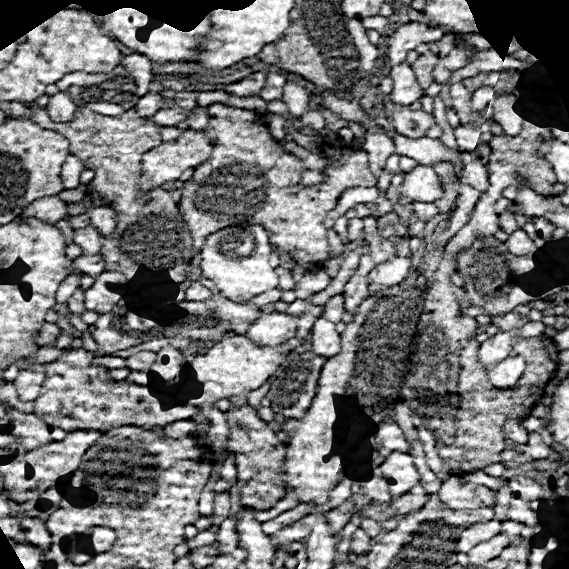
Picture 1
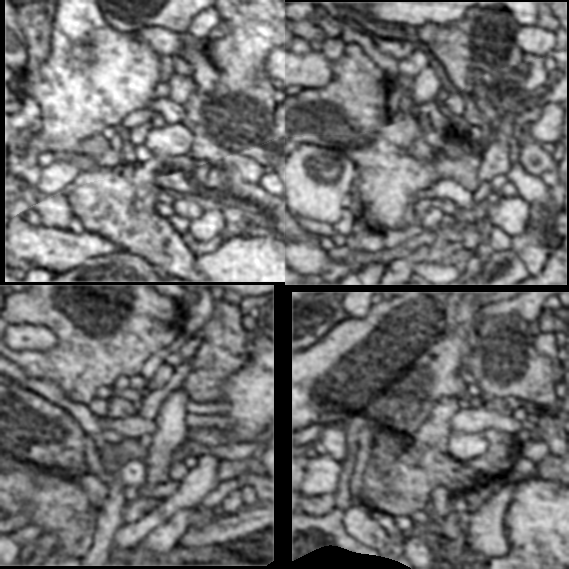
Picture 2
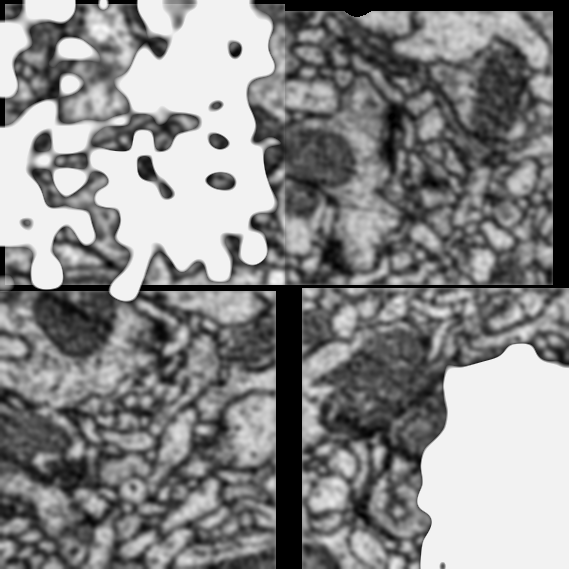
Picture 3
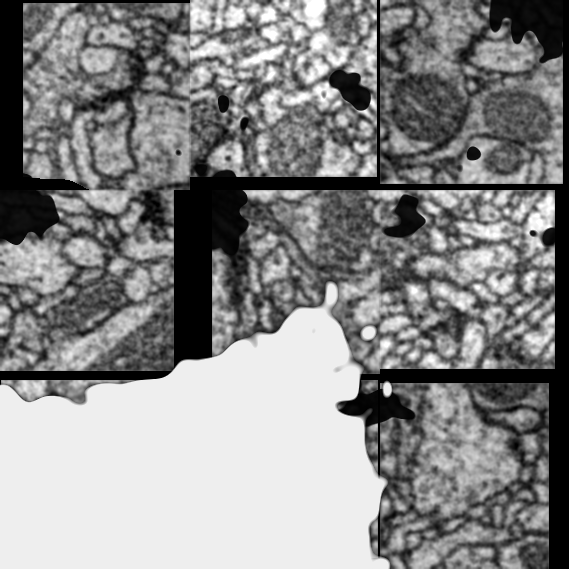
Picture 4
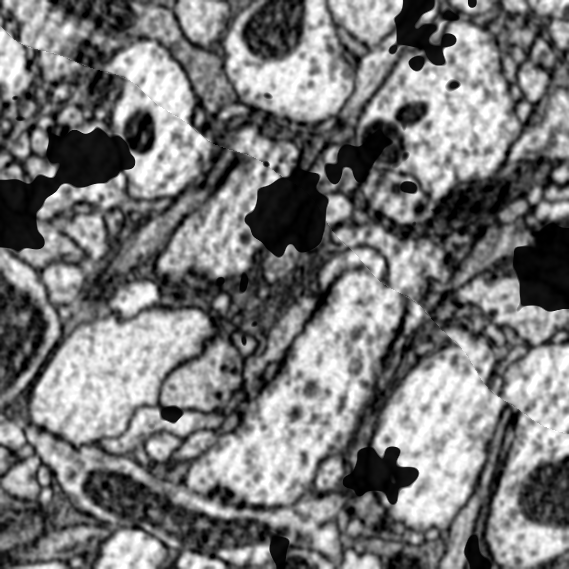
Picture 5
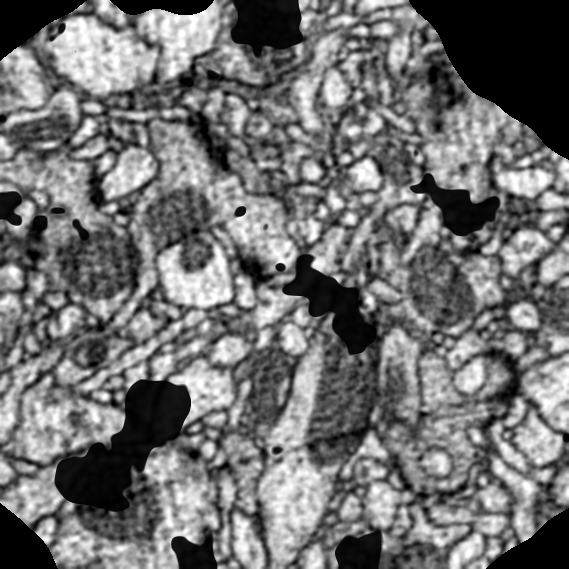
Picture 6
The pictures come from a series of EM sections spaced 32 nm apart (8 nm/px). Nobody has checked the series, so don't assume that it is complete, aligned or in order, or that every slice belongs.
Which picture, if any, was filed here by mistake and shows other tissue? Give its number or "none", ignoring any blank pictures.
5

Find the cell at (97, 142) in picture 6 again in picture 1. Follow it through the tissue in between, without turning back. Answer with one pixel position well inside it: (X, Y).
(174, 116)

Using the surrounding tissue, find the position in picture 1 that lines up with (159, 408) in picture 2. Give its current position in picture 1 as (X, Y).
(236, 535)

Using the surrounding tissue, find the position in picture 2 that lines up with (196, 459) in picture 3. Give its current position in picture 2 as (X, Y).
(192, 438)

